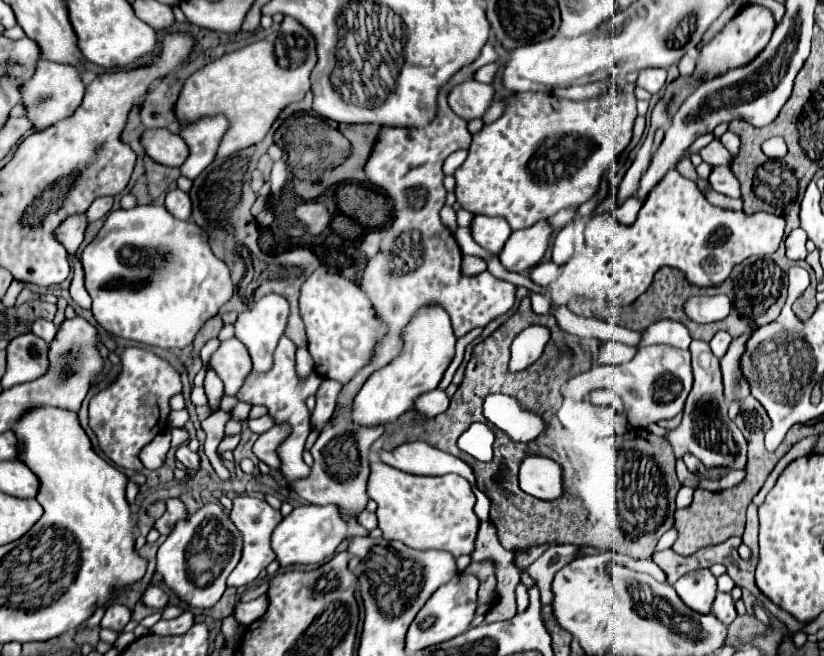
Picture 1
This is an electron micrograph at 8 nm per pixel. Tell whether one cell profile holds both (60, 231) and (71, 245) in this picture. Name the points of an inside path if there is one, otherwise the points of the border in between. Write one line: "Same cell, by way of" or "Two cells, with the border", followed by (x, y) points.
Same cell, by way of (65, 237)

